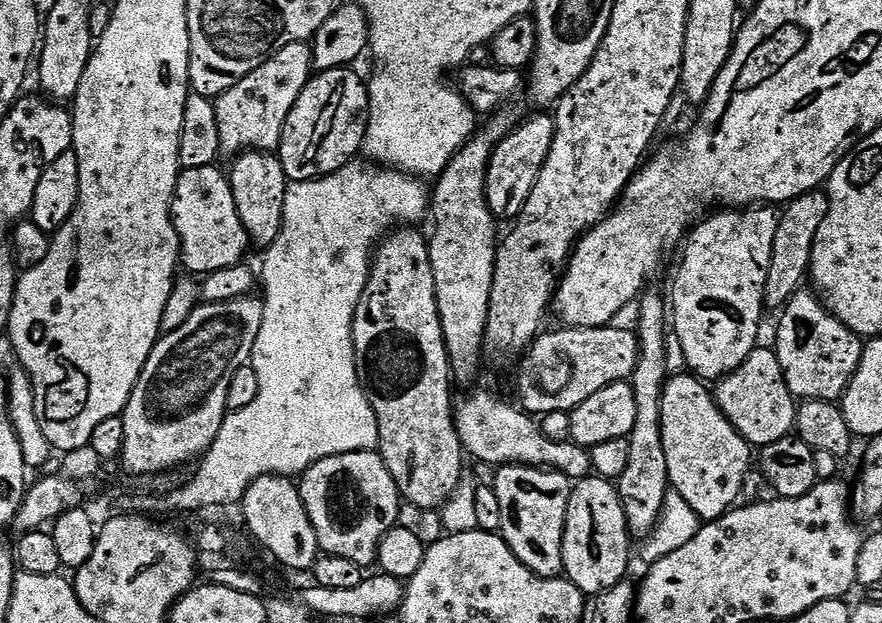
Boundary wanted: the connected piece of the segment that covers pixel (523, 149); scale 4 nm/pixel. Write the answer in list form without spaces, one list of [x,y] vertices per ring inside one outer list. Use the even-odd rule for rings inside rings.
[[[551,115],[532,116],[521,128],[513,127],[508,135],[492,149],[484,190],[488,197],[488,209],[492,211],[493,217],[519,216],[538,182],[538,174],[550,154],[555,133],[556,122]]]

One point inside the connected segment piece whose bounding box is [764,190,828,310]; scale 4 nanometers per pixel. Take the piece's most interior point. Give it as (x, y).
(791, 261)

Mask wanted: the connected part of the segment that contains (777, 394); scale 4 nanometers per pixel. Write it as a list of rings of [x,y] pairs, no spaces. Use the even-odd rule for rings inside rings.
[[[758,346],[738,366],[715,385],[716,405],[726,418],[753,446],[778,442],[796,427],[798,401],[790,394],[782,378],[782,368],[771,347]],[[717,387],[717,388],[716,388]]]

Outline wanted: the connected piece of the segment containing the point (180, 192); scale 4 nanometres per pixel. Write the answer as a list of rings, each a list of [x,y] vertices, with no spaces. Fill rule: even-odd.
[[[216,166],[183,169],[172,199],[172,221],[176,223],[176,233],[180,239],[180,258],[183,267],[188,267],[192,272],[200,272],[199,274],[217,272],[241,263],[245,259],[244,251],[250,248],[248,231],[244,228],[244,219],[241,218],[238,206],[234,202],[228,177],[218,169]]]

